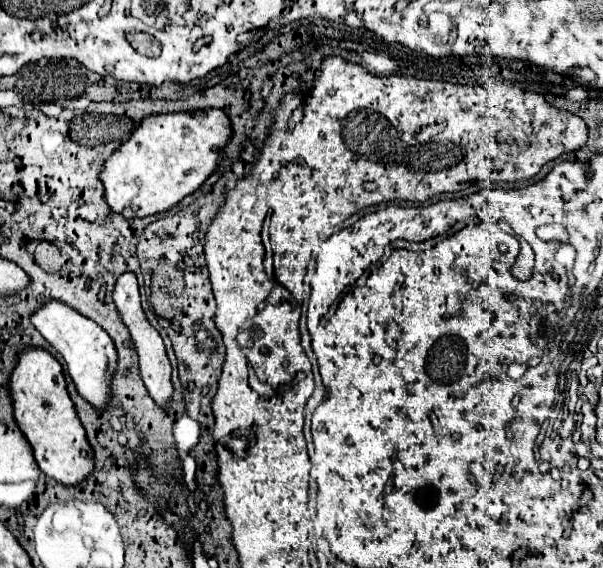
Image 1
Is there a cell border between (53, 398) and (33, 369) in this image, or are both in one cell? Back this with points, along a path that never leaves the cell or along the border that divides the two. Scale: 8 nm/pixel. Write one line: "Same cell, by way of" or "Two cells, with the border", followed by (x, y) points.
Same cell, by way of (33, 383)

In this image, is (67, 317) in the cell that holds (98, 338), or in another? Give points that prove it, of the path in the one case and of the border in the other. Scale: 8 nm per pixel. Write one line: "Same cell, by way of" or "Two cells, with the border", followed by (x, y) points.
Same cell, by way of (95, 344)

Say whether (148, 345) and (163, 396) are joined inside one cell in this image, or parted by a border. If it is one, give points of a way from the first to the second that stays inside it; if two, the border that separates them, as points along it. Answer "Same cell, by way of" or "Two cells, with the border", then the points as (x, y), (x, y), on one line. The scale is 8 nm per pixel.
Same cell, by way of (155, 372)

